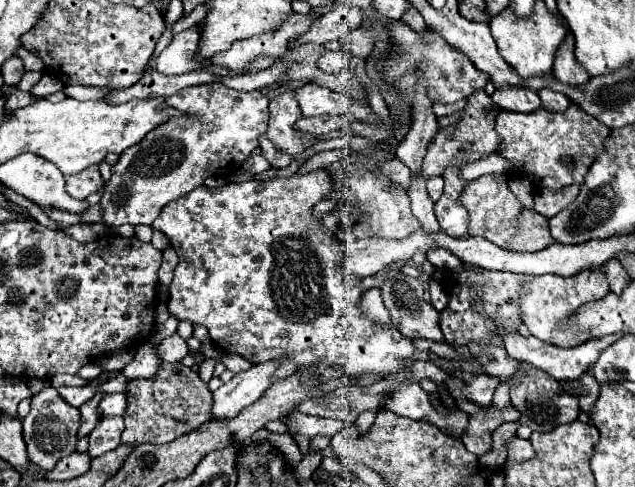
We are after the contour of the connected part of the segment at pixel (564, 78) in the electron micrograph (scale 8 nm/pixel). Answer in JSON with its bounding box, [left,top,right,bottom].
[553,37,589,87]

